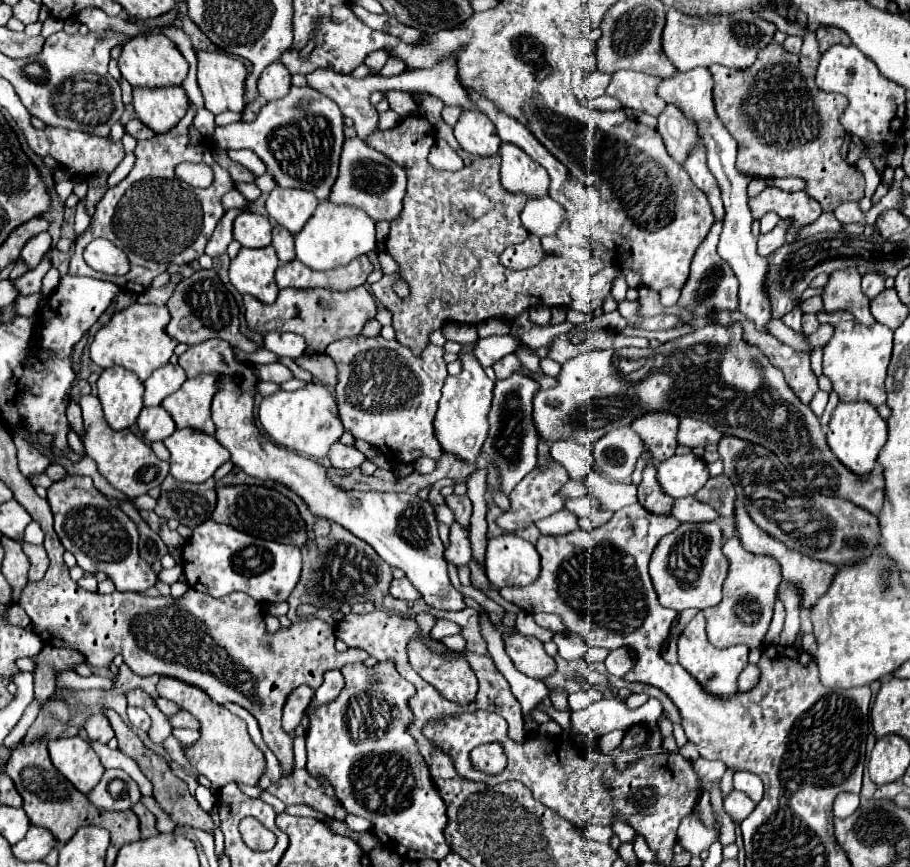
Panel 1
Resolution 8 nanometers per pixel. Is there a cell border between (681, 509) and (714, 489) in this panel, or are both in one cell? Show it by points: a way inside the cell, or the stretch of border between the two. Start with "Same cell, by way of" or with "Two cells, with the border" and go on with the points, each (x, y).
Two cells, with the border (694, 495), (699, 502), (704, 502), (711, 506), (720, 516)

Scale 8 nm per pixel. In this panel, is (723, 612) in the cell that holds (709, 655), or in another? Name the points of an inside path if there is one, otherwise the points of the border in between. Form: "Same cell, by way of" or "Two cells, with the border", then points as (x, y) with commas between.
Two cells, with the border (702, 611), (706, 618), (707, 638), (713, 646), (723, 649), (729, 646), (736, 646), (737, 644), (744, 644), (750, 649)

